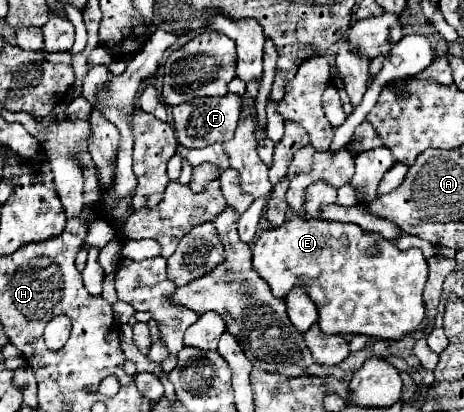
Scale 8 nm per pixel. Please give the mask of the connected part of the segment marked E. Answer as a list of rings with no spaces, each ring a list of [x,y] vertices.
[[[292,218],[290,222],[286,220],[282,226],[278,228],[272,228],[272,230],[266,230],[262,232],[262,236],[258,238],[258,242],[252,246],[252,254],[254,254],[254,268],[260,276],[264,276],[264,280],[270,284],[272,288],[272,294],[276,298],[286,298],[288,292],[294,288],[294,286],[302,286],[306,290],[306,294],[312,298],[312,302],[316,304],[318,308],[318,326],[324,334],[366,334],[366,336],[372,336],[372,338],[382,338],[382,340],[400,340],[402,336],[414,332],[420,322],[424,320],[426,316],[426,308],[424,308],[424,300],[422,300],[422,290],[424,290],[424,284],[426,284],[426,274],[428,274],[428,264],[422,256],[422,252],[418,248],[412,248],[412,250],[398,250],[398,246],[386,238],[382,238],[380,234],[376,232],[364,232],[360,226],[356,224],[344,224],[344,222],[328,222],[328,220],[306,220],[306,218]]]

